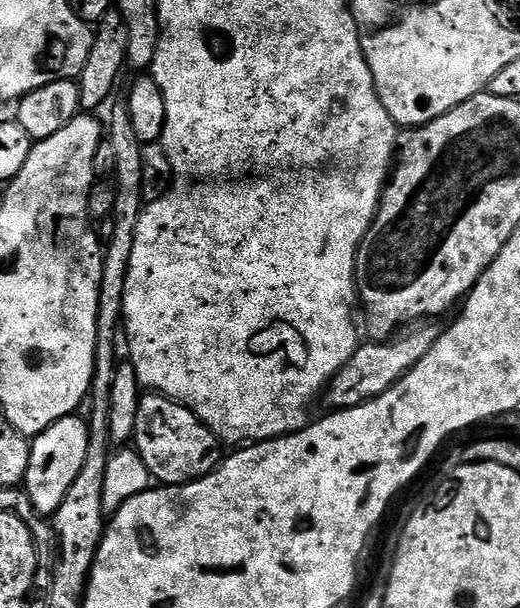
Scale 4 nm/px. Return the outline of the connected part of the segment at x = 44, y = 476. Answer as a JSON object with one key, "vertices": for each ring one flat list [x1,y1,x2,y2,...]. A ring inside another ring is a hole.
{"vertices":[[75,413,56,421,46,431,33,436,30,445,30,460,24,480,26,495,30,503,46,517,53,516,56,509,64,501,68,489,72,489,72,481,84,469,84,457,90,444,90,425,81,414]]}

